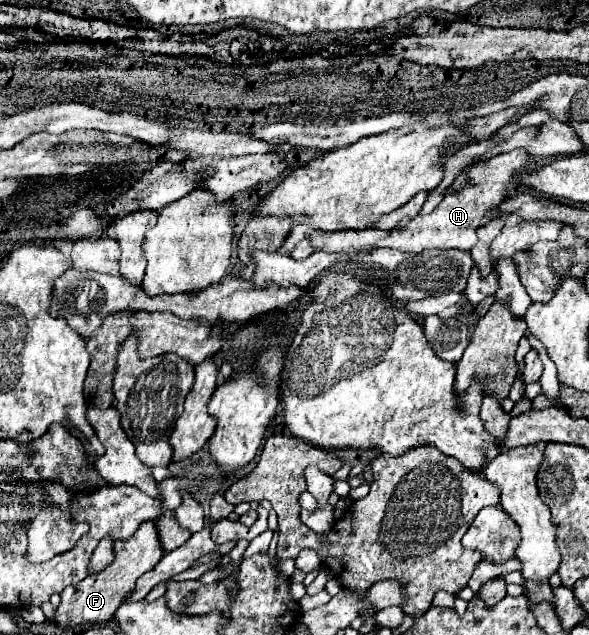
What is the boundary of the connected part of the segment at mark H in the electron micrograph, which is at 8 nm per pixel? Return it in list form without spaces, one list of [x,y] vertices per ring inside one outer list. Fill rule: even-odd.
[[[511,150],[507,154],[493,156],[487,162],[465,166],[463,174],[467,176],[467,184],[461,190],[445,194],[443,202],[431,214],[417,216],[415,220],[409,220],[405,226],[399,224],[393,226],[389,236],[377,242],[377,248],[393,248],[399,252],[423,252],[429,248],[471,250],[473,244],[477,244],[475,230],[491,220],[489,212],[505,200],[507,186],[511,184],[513,178],[517,178],[517,172],[525,166],[525,162],[527,162],[527,152]]]

